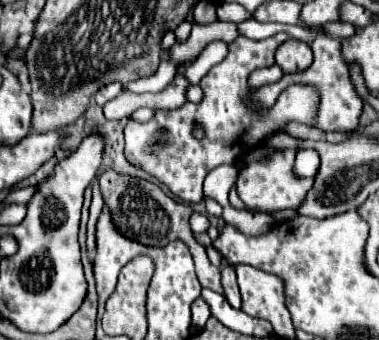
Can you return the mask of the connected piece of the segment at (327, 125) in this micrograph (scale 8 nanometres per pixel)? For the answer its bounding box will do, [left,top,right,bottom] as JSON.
[251,35,363,132]

